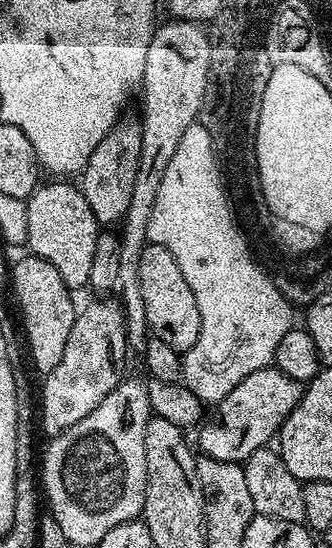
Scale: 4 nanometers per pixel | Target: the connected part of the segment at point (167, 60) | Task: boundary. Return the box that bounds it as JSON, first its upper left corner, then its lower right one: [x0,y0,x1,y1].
[116,19,209,351]

